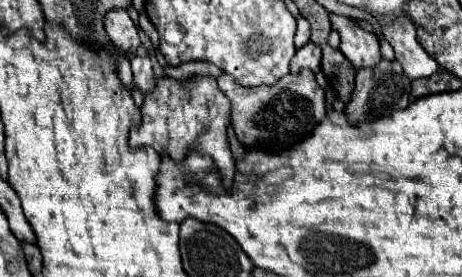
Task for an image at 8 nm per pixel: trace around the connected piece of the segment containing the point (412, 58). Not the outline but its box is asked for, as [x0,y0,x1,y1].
[381,18,441,80]

